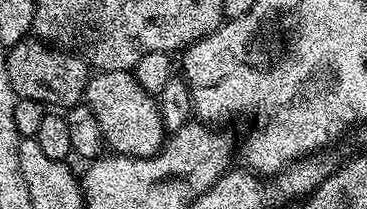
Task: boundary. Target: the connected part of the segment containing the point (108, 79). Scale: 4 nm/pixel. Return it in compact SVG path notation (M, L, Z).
M94 71L89 78L89 85L85 91L84 103L89 105L91 114L95 114L99 121L102 141L109 144L114 153L119 156L134 156L148 158L161 151L166 139L167 131L164 126L158 101L132 74L127 72Z

